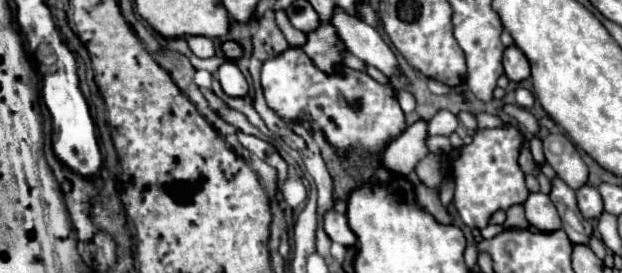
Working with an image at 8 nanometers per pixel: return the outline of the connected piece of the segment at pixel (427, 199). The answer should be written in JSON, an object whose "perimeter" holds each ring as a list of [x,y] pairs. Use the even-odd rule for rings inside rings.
{"perimeter":[[[419,184],[419,186],[415,188],[415,192],[417,192],[417,202],[419,202],[429,214],[433,214],[437,222],[441,222],[441,224],[451,224],[451,222],[453,222],[451,214],[445,210],[445,206],[443,206],[441,200],[439,200],[439,190],[437,190],[437,188],[427,188],[425,184]]]}

